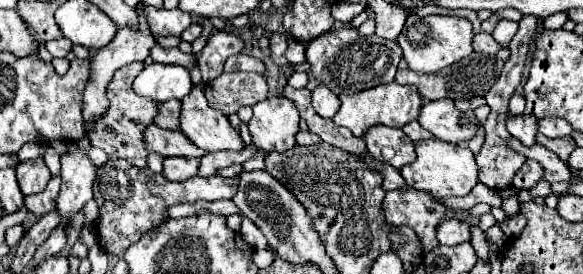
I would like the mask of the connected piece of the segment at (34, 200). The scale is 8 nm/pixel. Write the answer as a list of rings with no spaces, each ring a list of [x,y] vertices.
[[[55,176],[49,180],[49,184],[43,192],[25,196],[25,208],[35,216],[45,216],[45,214],[53,212],[55,210],[55,198],[59,194],[59,184],[61,184],[61,180],[59,180],[59,176]]]

